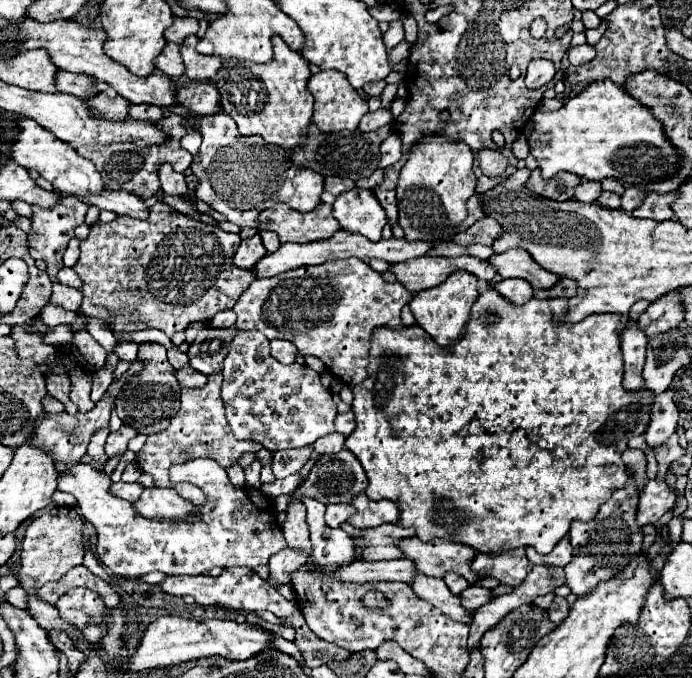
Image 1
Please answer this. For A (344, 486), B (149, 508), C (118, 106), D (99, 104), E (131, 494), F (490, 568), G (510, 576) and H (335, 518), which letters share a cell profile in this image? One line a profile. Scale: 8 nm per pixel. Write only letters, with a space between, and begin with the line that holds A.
A
B
C D
E
F G
H

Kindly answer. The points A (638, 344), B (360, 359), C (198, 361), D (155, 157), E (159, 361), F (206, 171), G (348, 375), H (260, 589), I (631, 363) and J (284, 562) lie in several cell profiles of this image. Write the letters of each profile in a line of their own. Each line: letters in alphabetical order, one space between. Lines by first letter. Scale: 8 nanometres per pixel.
A I
B G
C
D
E
F
H
J

